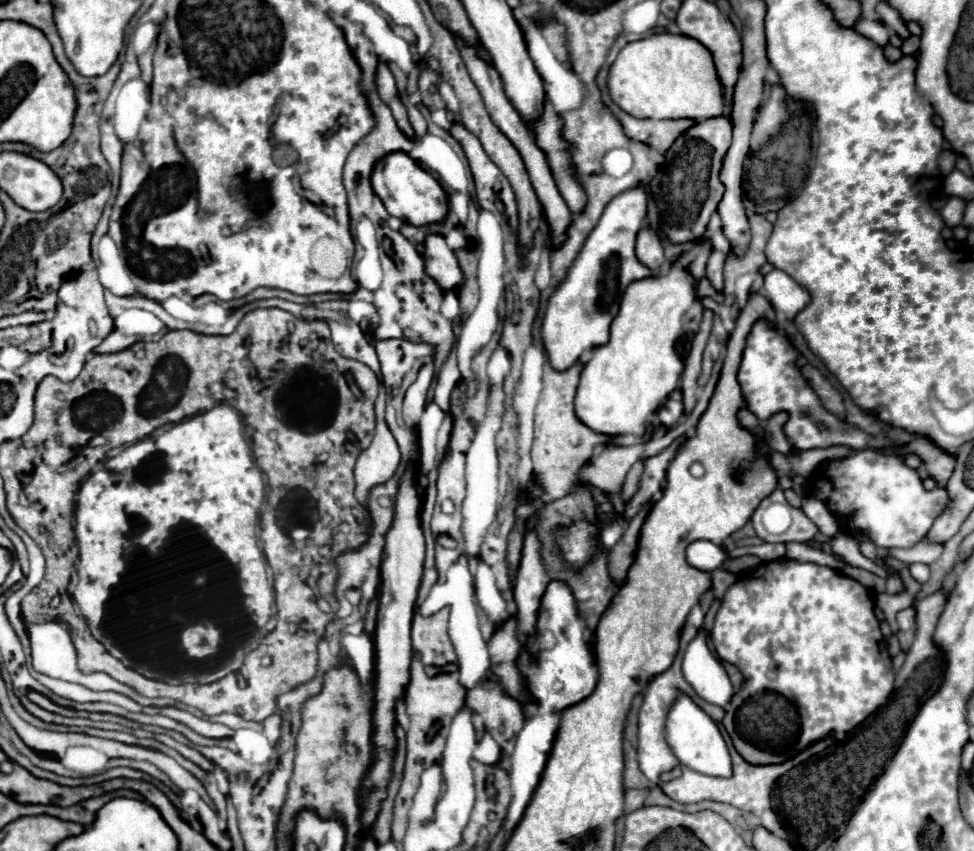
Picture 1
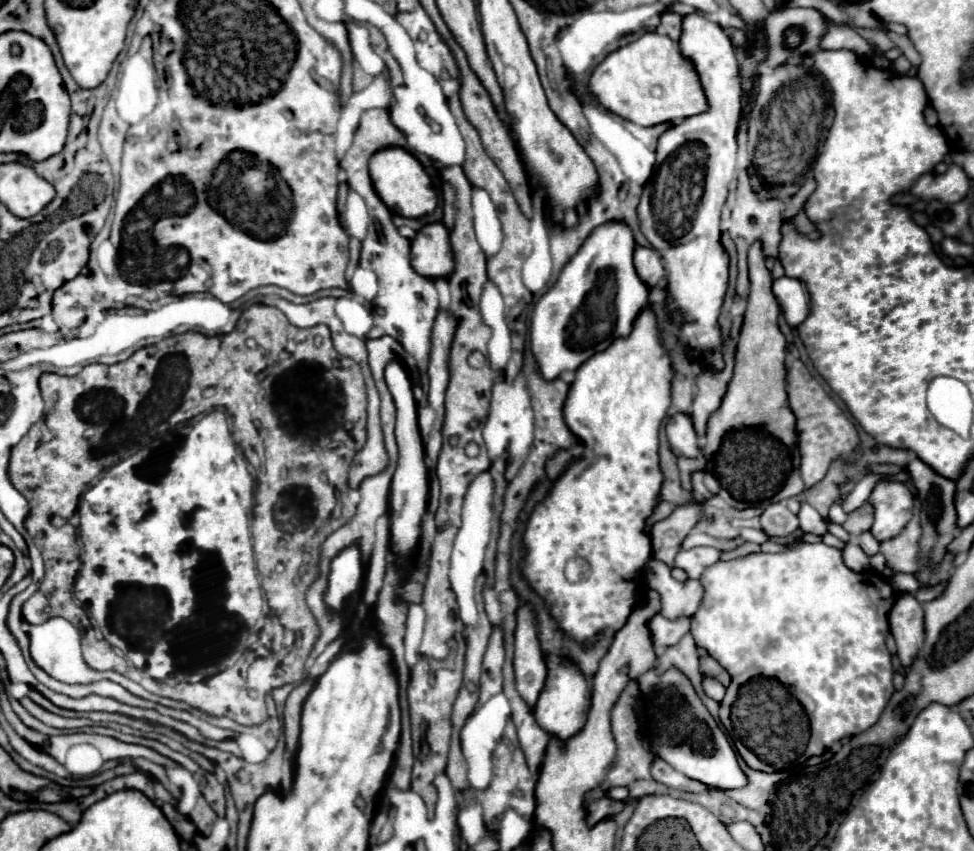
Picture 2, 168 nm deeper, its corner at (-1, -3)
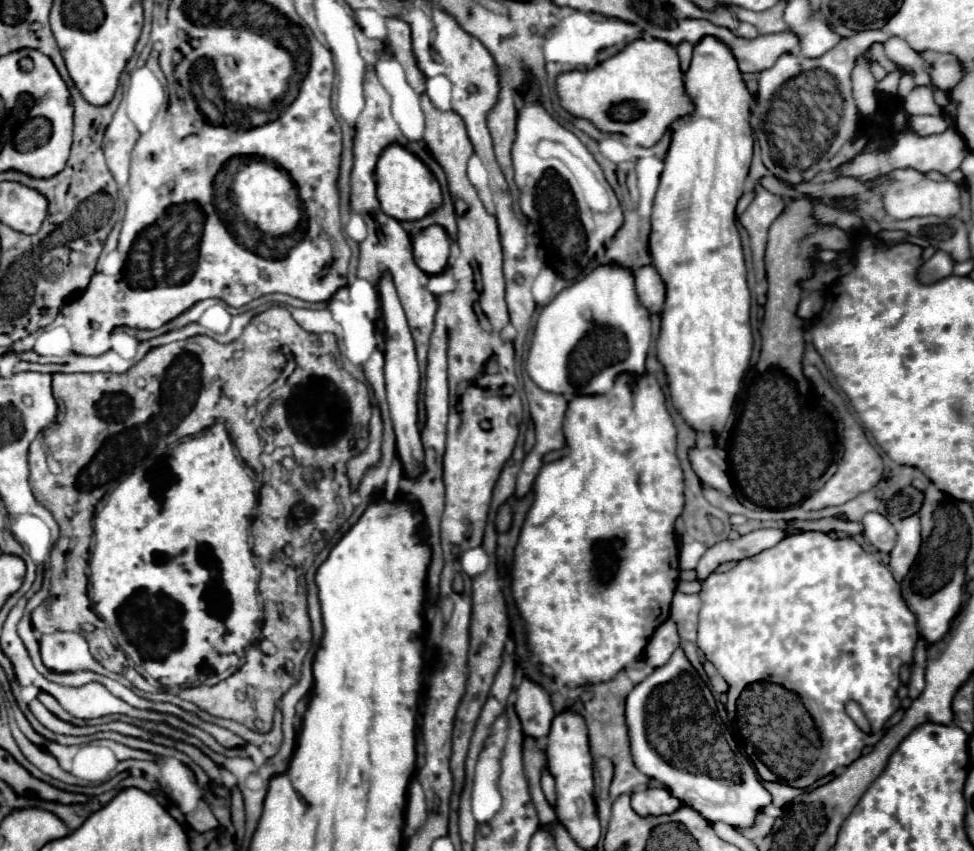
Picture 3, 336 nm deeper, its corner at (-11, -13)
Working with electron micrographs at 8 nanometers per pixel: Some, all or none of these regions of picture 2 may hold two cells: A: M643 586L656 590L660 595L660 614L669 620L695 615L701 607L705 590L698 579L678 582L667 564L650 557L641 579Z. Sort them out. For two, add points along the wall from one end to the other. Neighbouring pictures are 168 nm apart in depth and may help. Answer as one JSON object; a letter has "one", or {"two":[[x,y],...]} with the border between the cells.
{"A":"one"}

